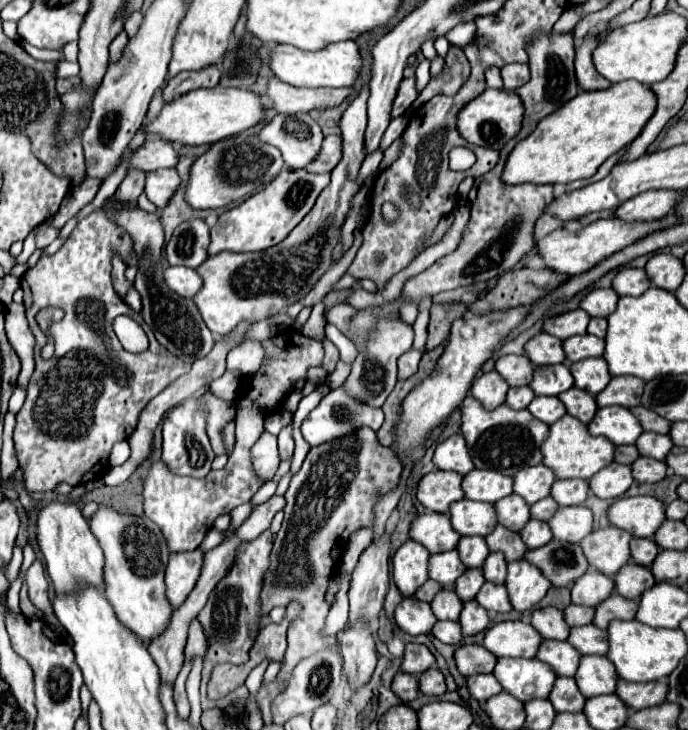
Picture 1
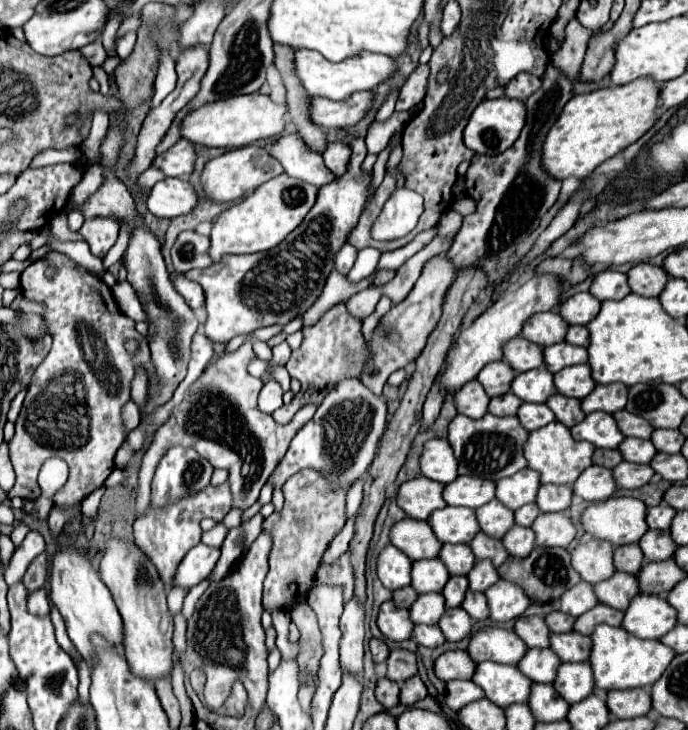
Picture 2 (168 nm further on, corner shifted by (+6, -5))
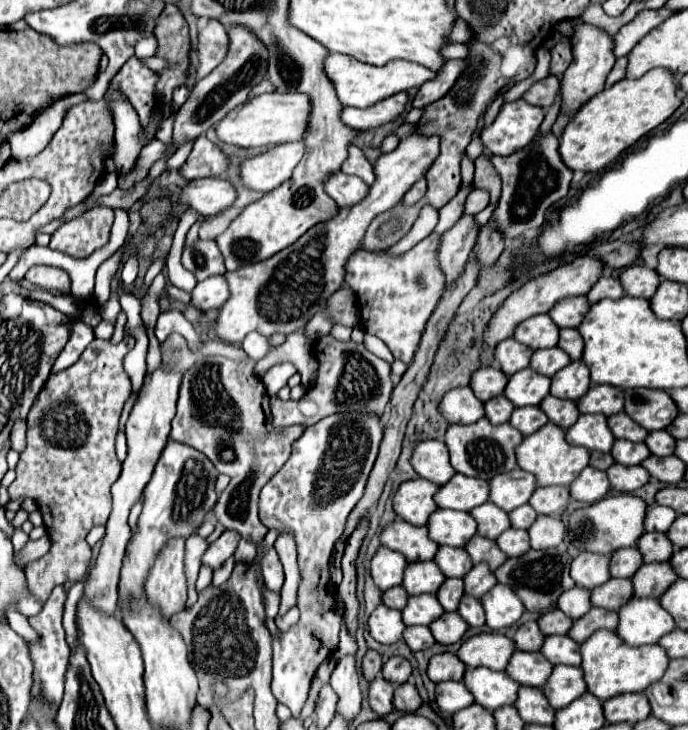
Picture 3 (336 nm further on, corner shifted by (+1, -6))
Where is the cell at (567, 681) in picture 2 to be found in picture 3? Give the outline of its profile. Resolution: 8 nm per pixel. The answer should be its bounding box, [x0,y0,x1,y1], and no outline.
[541,666,587,710]

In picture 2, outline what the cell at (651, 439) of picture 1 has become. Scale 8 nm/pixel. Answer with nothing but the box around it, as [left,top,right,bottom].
[618,439,656,463]

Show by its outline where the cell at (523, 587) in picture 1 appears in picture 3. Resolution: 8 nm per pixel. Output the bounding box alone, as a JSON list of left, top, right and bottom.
[481,584,525,630]

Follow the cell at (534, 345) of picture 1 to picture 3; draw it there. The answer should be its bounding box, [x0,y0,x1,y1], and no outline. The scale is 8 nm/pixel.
[495,338,531,376]

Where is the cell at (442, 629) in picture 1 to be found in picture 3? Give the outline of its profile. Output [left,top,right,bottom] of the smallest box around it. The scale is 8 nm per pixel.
[403,626,435,652]

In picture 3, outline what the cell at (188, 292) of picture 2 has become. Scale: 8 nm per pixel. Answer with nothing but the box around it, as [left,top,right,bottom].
[191,276,231,312]

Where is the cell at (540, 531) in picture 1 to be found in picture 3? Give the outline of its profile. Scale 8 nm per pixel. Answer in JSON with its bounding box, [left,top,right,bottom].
[495,528,529,556]

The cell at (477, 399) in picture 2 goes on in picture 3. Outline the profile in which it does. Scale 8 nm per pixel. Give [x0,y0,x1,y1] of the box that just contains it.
[439,386,483,424]

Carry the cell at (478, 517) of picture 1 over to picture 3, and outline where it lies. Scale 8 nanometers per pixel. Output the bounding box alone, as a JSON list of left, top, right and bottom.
[427,510,477,548]

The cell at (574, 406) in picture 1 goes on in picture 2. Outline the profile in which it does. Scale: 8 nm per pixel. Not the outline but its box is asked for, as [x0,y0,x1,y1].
[546,393,586,429]

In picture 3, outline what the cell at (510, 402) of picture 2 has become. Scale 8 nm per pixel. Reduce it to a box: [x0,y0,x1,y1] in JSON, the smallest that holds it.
[483,396,515,424]

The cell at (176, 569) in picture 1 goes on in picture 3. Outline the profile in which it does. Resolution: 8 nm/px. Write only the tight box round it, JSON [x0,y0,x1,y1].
[203,530,239,568]

